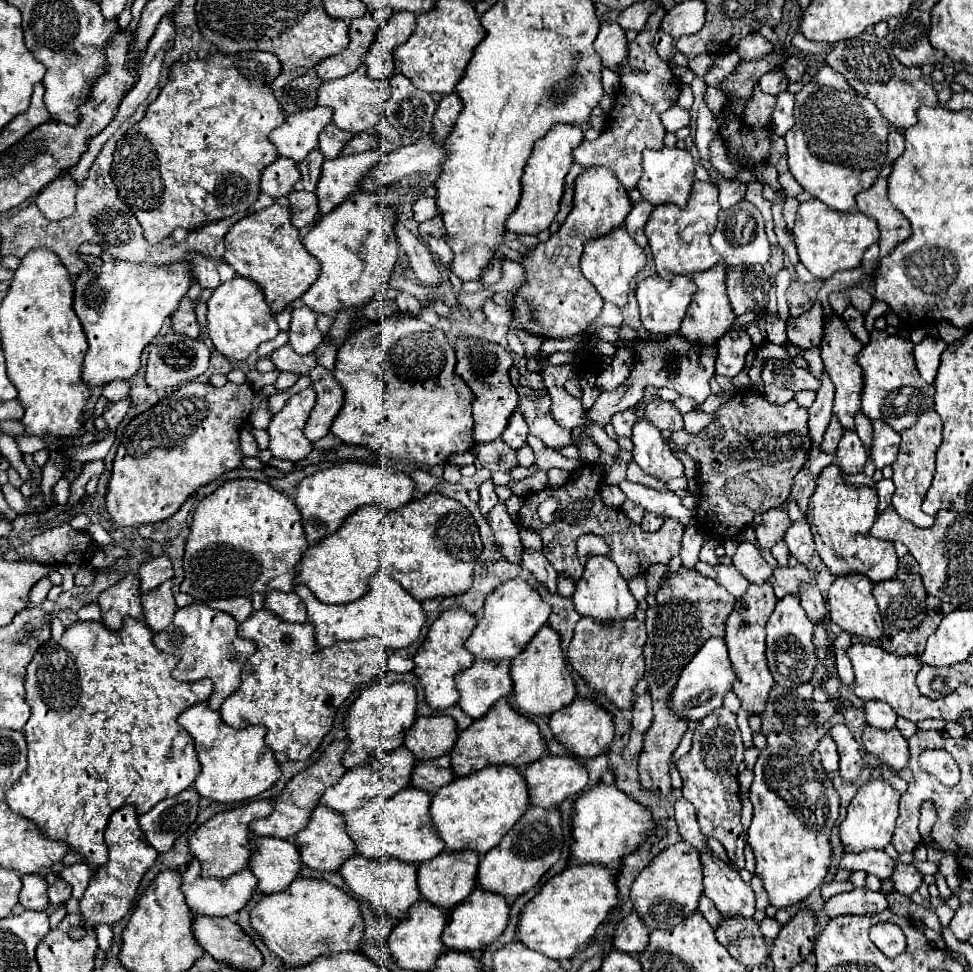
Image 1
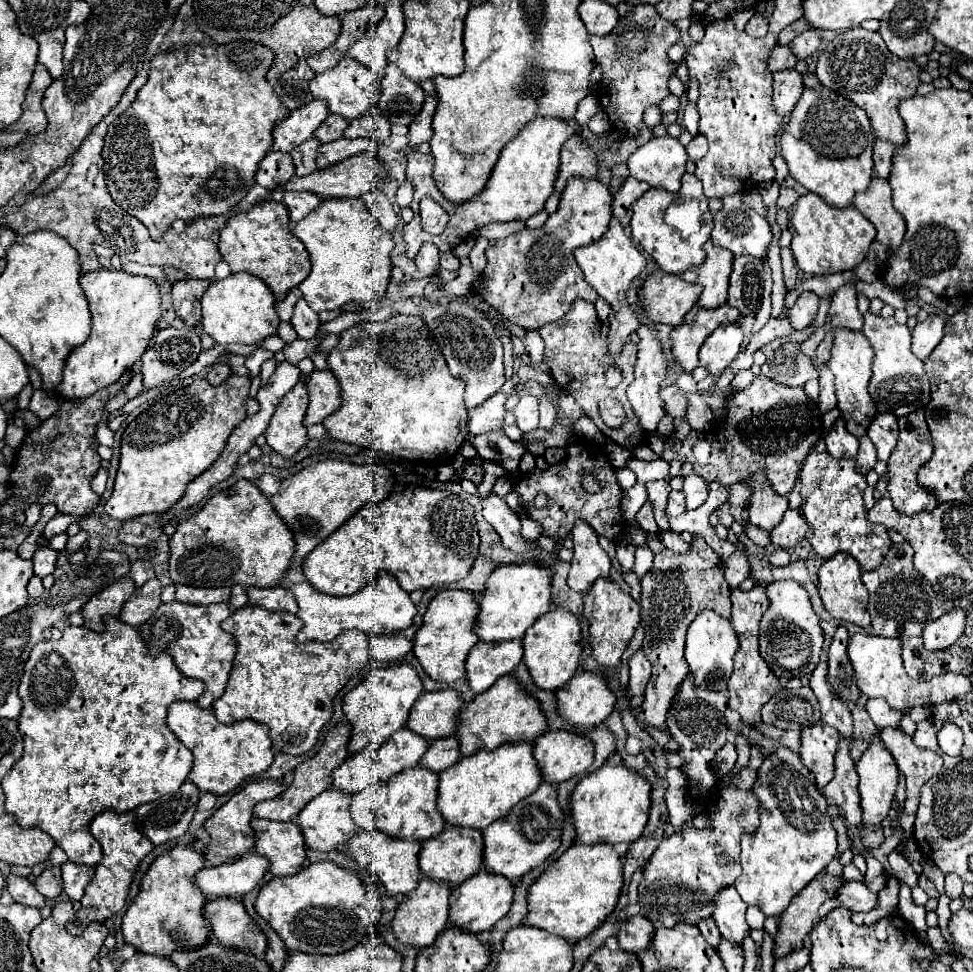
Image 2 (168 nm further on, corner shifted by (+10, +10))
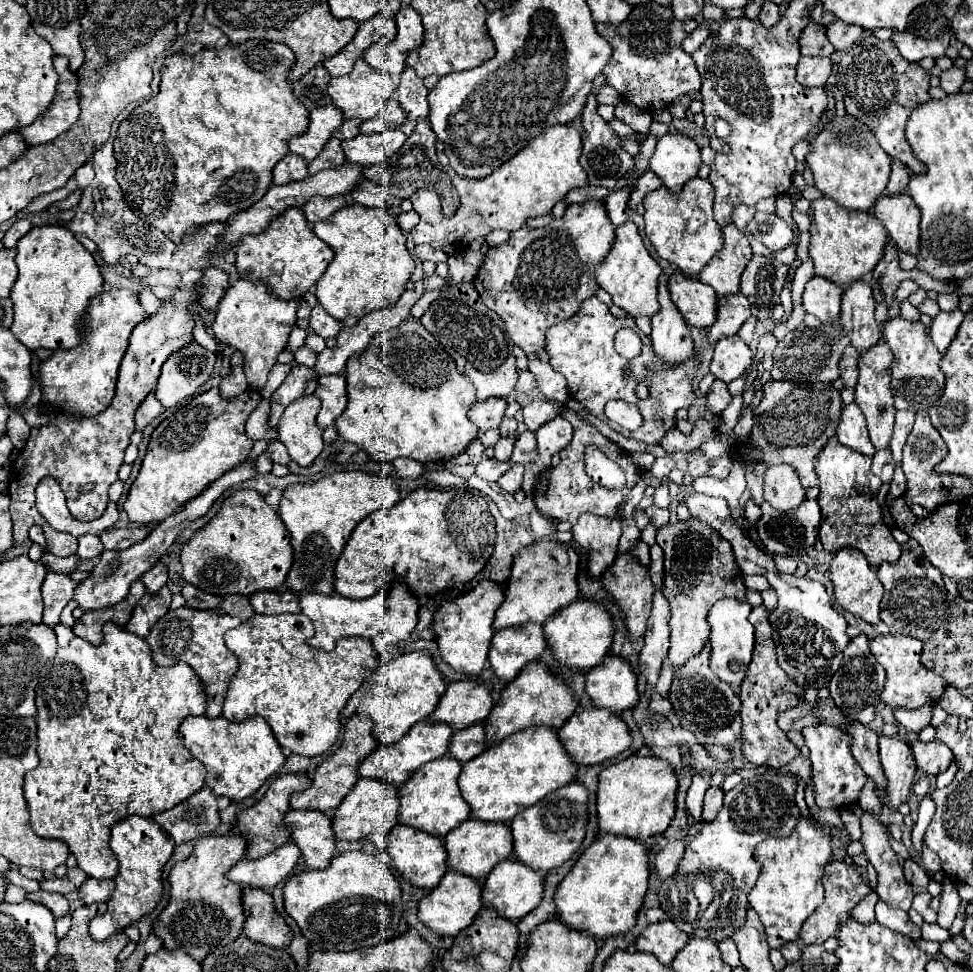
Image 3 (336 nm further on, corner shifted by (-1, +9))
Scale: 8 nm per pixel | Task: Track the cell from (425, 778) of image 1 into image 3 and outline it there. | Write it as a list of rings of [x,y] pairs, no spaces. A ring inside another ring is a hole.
[[[469,726],[469,730],[461,730],[461,734],[453,734],[449,742],[449,756],[459,762],[469,762],[485,750],[485,734],[483,726]]]

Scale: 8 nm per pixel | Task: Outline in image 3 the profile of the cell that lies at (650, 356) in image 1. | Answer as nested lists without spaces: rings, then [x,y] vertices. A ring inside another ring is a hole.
[[[741,292],[729,298],[719,298],[717,300],[717,320],[713,326],[707,328],[709,344],[715,344],[723,336],[737,334],[743,322],[749,318],[751,318],[749,302]]]

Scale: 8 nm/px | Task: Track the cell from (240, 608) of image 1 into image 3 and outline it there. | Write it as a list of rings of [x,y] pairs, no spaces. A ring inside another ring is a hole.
[[[185,584],[183,590],[181,590],[187,606],[191,608],[197,608],[197,610],[219,610],[221,604],[223,604],[223,598],[217,596],[217,594],[207,594],[191,584]]]

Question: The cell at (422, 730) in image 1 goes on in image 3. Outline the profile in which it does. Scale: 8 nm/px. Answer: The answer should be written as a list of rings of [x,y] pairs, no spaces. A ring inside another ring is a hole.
[[[451,682],[447,684],[445,694],[441,696],[429,720],[447,724],[453,732],[457,732],[485,720],[491,706],[493,696],[487,682]]]

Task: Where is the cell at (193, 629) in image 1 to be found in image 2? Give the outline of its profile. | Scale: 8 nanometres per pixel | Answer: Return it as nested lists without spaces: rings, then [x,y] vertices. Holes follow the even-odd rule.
[[[166,603],[160,605],[154,617],[150,617],[142,627],[140,635],[150,651],[152,657],[158,657],[160,653],[168,653],[176,667],[192,679],[200,679],[206,683],[204,695],[196,701],[198,707],[210,709],[210,705],[224,693],[228,675],[232,669],[232,659],[236,655],[236,643],[232,641],[232,635],[220,629],[220,623],[230,617],[230,605],[186,605],[186,603]]]

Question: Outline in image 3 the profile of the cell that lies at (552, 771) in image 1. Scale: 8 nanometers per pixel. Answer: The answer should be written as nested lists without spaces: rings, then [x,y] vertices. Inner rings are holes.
[[[593,708],[575,712],[569,718],[569,722],[565,722],[561,730],[557,730],[557,736],[565,752],[577,766],[597,766],[609,758],[619,756],[631,744],[629,728],[617,714],[609,714],[609,710],[593,710]]]

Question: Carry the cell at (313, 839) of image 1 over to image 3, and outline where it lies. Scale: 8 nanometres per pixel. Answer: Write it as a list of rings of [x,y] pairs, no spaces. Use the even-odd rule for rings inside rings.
[[[359,778],[349,790],[337,810],[331,814],[331,828],[335,840],[363,840],[365,836],[385,836],[397,824],[397,788],[373,782],[373,778]]]

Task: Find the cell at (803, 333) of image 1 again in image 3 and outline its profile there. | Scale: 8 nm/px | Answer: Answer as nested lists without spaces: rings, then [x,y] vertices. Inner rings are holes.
[[[811,278],[803,292],[803,308],[821,322],[831,322],[841,312],[841,294],[843,290],[827,278]]]

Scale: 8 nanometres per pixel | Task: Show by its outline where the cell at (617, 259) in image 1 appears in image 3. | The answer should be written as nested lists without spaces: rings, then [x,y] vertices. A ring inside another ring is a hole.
[[[625,222],[617,226],[617,238],[611,248],[611,252],[605,256],[605,260],[597,266],[595,278],[597,284],[607,290],[613,296],[613,304],[625,310],[631,318],[647,316],[653,318],[659,310],[657,302],[657,280],[661,274],[661,266],[649,256],[647,248],[643,246],[643,240],[637,232],[637,226],[633,222]]]

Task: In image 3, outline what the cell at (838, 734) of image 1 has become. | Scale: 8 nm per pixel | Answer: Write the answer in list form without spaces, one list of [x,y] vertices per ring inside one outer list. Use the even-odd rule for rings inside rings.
[[[863,810],[861,830],[863,830],[861,842],[863,842],[865,854],[867,854],[869,862],[873,864],[873,868],[877,870],[879,882],[877,882],[875,890],[879,892],[879,898],[883,902],[907,912],[913,902],[913,888],[905,880],[903,866],[899,864],[899,860],[889,844],[887,826],[879,820],[879,816],[875,816],[869,810]]]

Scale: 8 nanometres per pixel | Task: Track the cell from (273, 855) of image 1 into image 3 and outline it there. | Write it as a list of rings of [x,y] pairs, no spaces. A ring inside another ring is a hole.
[[[289,810],[283,816],[291,842],[301,850],[305,868],[323,870],[337,854],[335,838],[329,830],[329,816],[317,810]]]

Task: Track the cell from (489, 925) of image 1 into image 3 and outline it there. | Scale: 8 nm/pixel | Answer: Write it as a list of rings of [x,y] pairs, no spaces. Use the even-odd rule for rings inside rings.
[[[513,858],[499,862],[481,886],[483,904],[493,908],[499,916],[503,916],[505,920],[511,920],[511,922],[519,922],[525,914],[529,914],[533,908],[537,908],[541,894],[543,894],[543,878]]]

